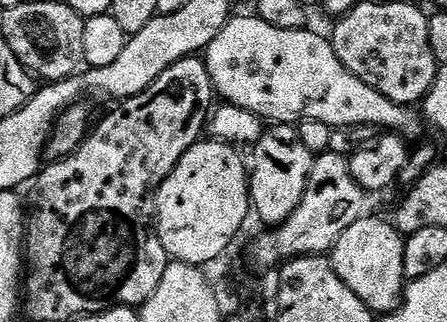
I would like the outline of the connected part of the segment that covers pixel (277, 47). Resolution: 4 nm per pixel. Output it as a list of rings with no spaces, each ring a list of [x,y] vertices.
[[[234,16],[229,23],[211,40],[211,44],[203,51],[205,67],[213,81],[214,91],[222,94],[225,102],[235,104],[239,108],[247,108],[247,112],[255,112],[269,124],[297,124],[302,120],[310,122],[319,120],[332,126],[371,126],[385,132],[400,134],[406,140],[417,138],[421,134],[423,118],[416,109],[407,106],[396,106],[387,96],[375,92],[359,76],[355,76],[335,56],[333,43],[328,37],[316,34],[312,28],[303,30],[284,30],[271,28],[256,16],[240,18]]]

